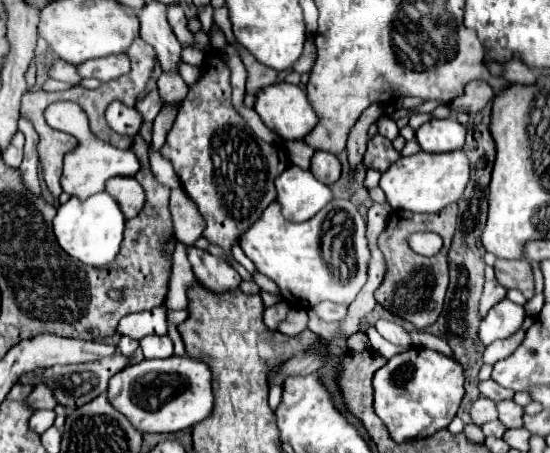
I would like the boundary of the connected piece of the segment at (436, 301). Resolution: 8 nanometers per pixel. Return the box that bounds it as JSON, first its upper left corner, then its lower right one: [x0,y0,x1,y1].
[374,203,458,329]

